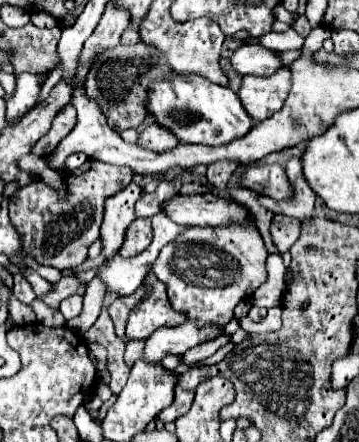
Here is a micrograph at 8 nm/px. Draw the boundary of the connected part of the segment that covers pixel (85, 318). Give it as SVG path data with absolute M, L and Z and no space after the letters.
M92 280L92 284L88 284L84 292L82 312L78 317L68 320L66 326L78 332L77 335L84 335L100 316L102 300L104 300L104 284L100 284L100 280Z

